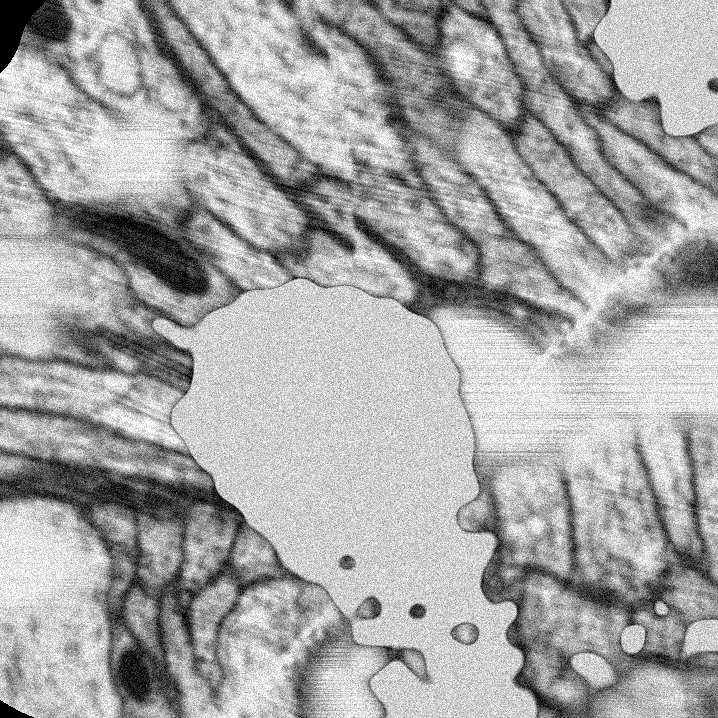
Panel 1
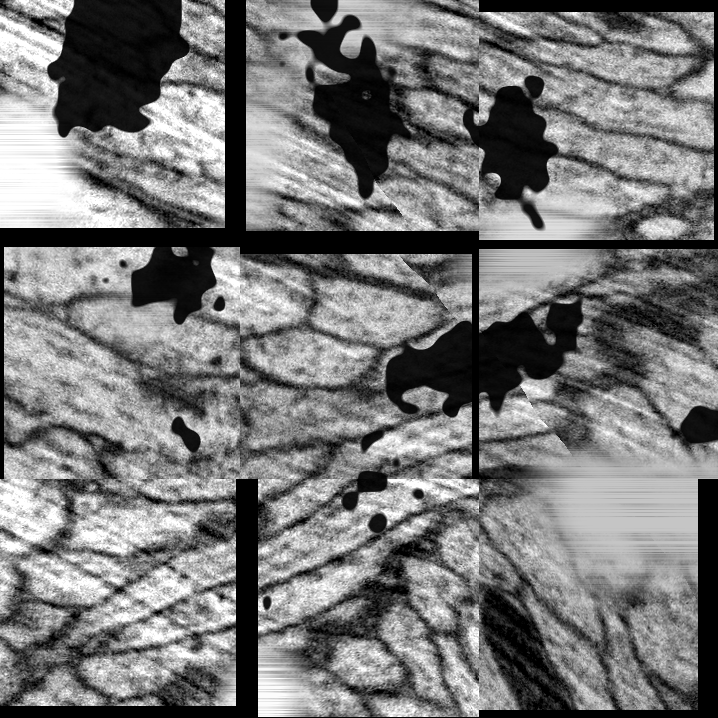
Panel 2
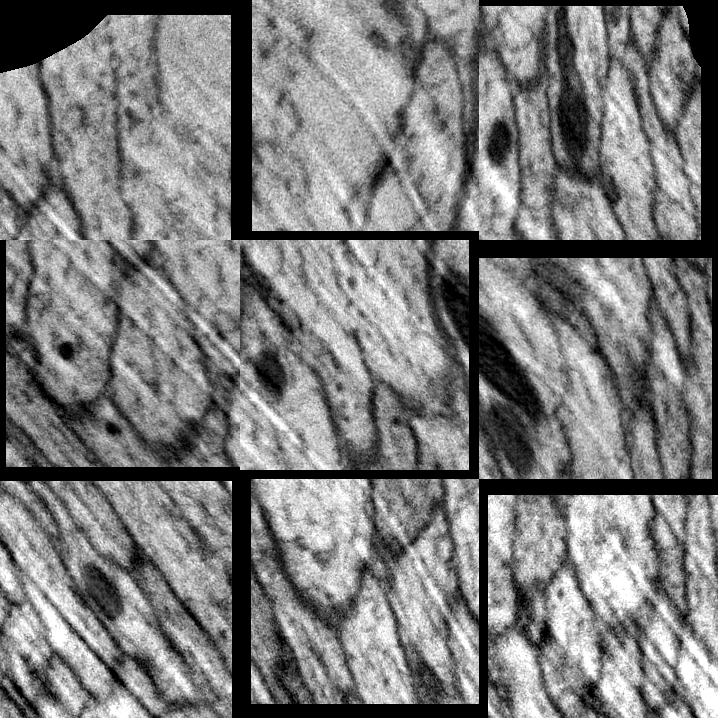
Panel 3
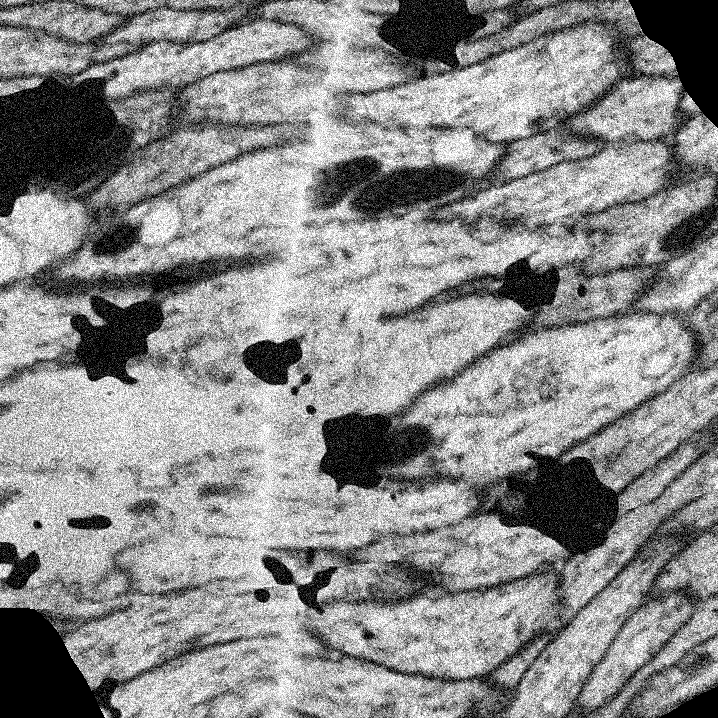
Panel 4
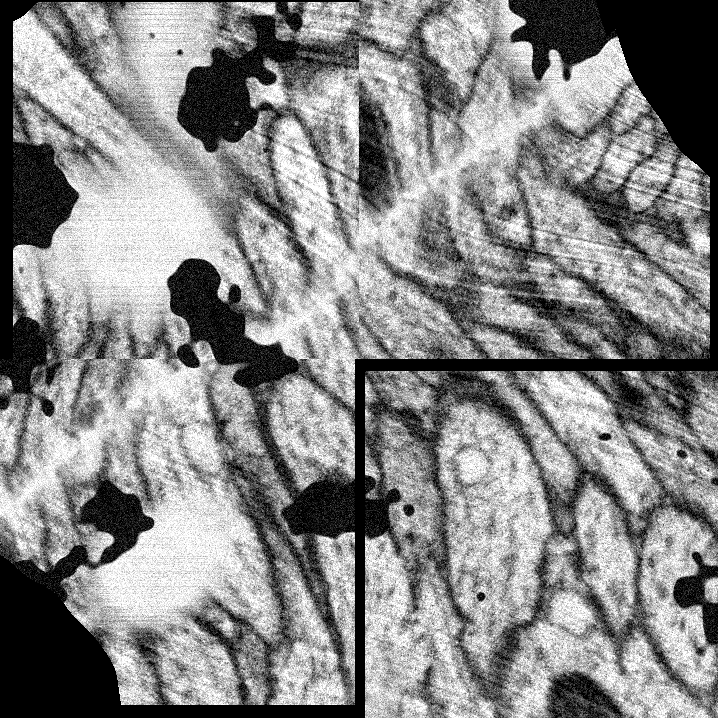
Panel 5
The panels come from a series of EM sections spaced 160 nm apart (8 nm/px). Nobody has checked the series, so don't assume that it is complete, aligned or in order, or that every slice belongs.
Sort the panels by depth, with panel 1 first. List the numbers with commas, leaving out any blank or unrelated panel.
1, 2, 5, 3, 4

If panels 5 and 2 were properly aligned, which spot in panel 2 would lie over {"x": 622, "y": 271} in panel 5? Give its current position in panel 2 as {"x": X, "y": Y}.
{"x": 300, "y": 649}

